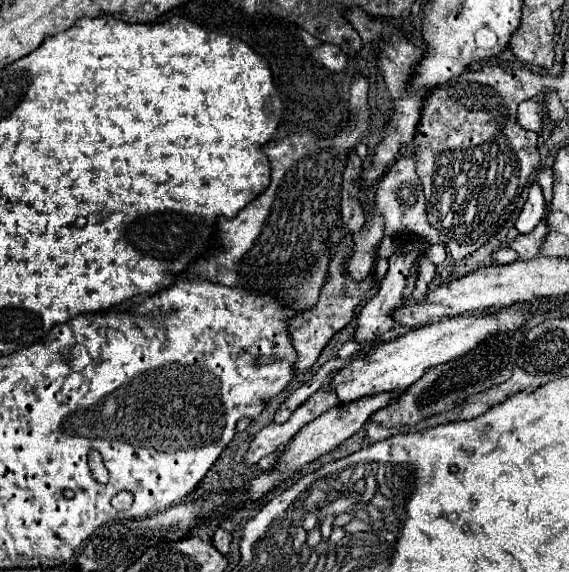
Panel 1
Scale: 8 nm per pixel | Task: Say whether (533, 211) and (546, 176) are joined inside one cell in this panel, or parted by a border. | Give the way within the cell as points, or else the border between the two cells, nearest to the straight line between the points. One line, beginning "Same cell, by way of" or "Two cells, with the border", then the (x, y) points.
Two cells, with the border (535, 179), (537, 183), (541, 186), (542, 194), (544, 195), (544, 200), (546, 204)

